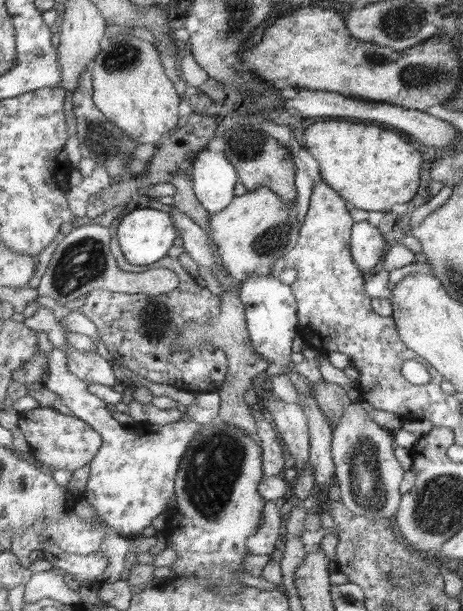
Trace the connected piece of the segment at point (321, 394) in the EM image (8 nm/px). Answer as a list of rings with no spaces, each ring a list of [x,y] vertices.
[[[324,379],[321,383],[315,383],[313,394],[331,421],[331,428],[335,431],[337,424],[341,422],[341,418],[345,414],[345,408],[354,403],[349,400],[350,390],[346,386]]]

